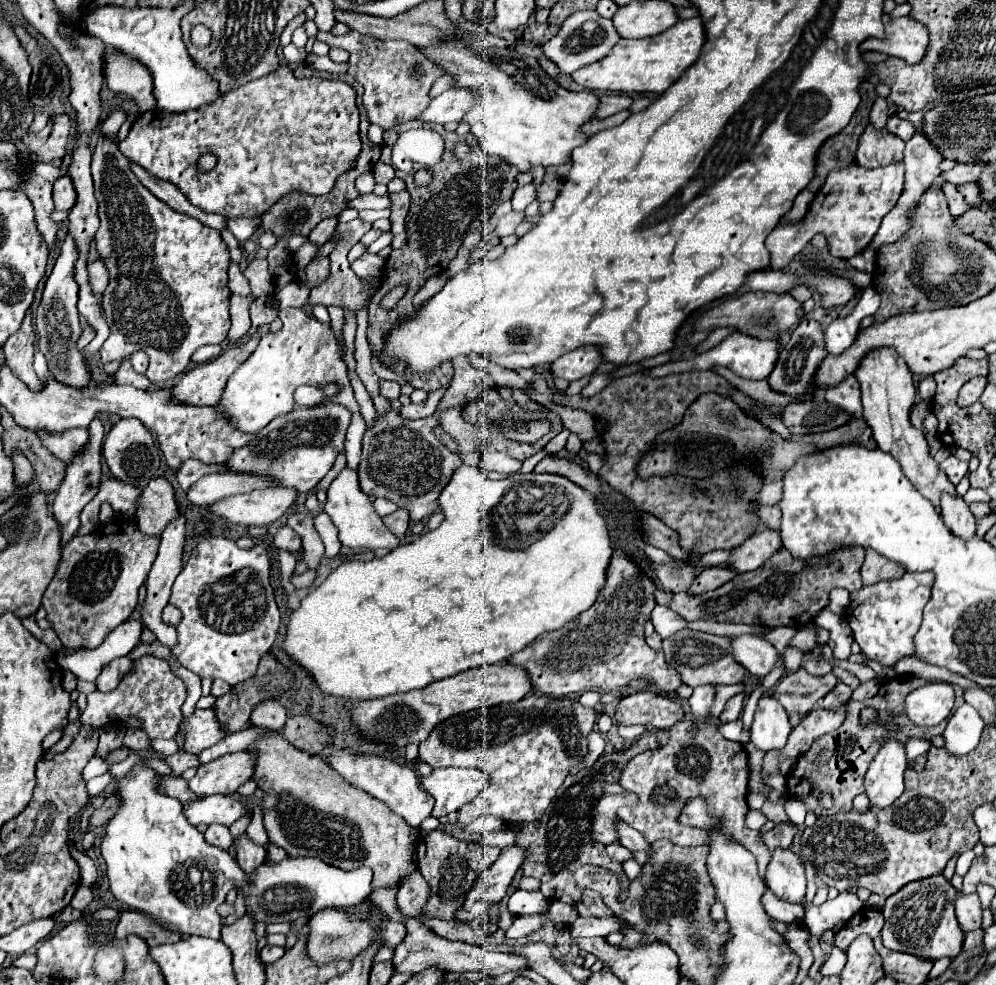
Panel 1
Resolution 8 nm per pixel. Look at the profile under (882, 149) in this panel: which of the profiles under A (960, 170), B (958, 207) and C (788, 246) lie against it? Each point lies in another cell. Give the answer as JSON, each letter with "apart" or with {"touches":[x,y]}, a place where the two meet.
{"A":"apart","B":"apart","C":{"touches":[877,167]}}

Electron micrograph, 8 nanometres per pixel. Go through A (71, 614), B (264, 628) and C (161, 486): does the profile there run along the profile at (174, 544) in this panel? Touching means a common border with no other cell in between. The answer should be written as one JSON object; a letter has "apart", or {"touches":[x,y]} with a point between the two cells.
{"A":{"touches":[153,562]},"B":{"touches":[173,584]},"C":{"touches":[167,524]}}

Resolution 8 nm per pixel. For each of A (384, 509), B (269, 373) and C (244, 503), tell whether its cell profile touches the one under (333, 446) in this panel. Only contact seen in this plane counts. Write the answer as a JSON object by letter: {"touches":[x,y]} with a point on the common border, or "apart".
{"A":"apart","B":{"touches":[350,419]},"C":{"touches":[286,487]}}

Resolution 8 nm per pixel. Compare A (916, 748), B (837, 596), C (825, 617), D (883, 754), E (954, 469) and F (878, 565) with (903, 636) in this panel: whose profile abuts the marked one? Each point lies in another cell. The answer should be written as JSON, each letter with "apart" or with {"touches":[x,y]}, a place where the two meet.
{"A":"apart","B":{"touches":[848,605]},"C":{"touches":[849,627]},"D":"apart","E":"apart","F":{"touches":[883,580]}}

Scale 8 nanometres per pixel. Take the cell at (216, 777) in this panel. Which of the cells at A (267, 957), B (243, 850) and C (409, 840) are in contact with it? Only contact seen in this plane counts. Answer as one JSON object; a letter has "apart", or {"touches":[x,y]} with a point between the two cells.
{"A":"apart","B":"apart","C":{"touches":[255,761]}}

